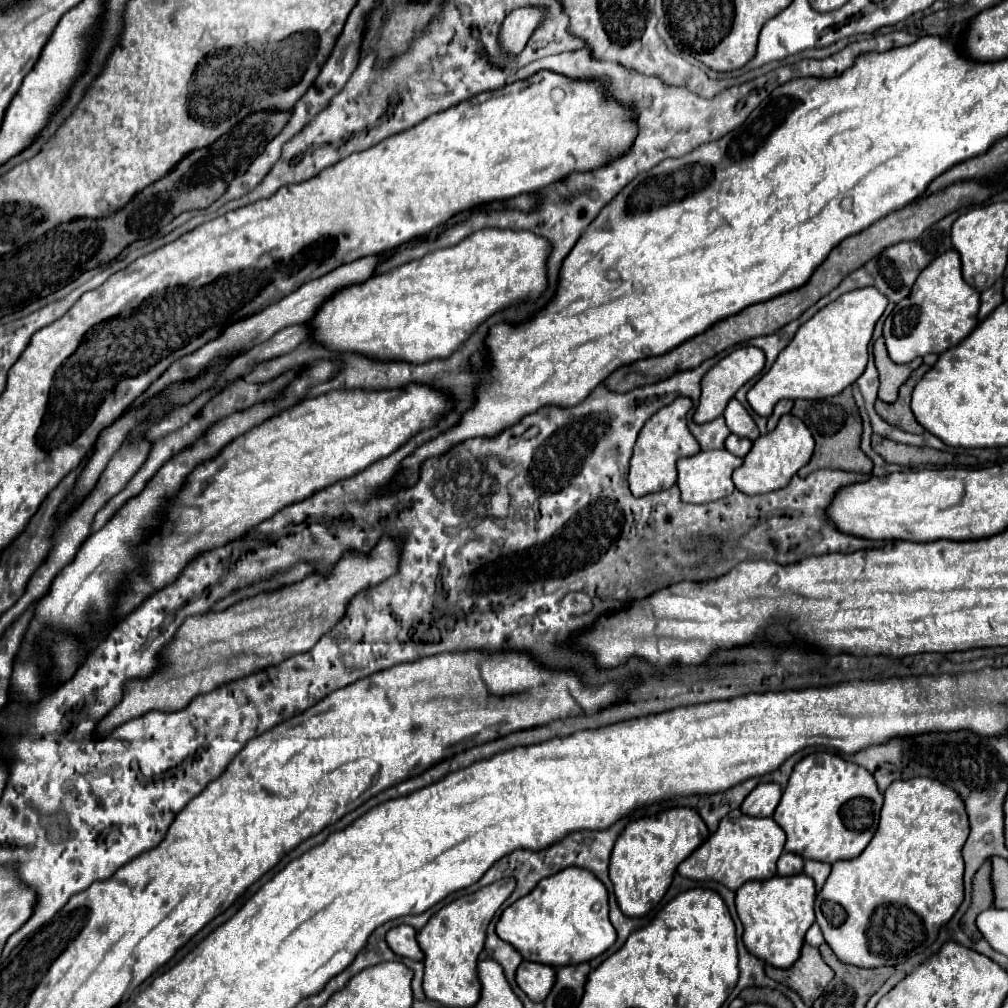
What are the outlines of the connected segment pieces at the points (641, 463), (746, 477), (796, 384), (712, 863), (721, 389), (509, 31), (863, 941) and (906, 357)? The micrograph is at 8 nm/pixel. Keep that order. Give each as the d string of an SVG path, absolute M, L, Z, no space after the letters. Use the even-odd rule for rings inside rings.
M680 397L668 407L662 407L662 411L650 417L642 427L638 441L634 445L634 455L630 459L630 473L628 473L628 485L634 497L670 489L676 483L676 461L680 457L690 457L700 451L698 441L694 441L686 425L686 413L690 411L690 407L692 401L688 397Z
M784 415L776 429L766 433L766 435L760 435L750 453L744 457L744 463L742 467L738 467L734 473L732 473L732 481L734 481L734 487L746 495L758 495L758 493L770 493L770 491L778 491L782 487L788 485L790 477L796 475L796 471L800 467L804 467L810 457L812 457L812 451L814 451L814 439L808 431L808 427L794 415Z
M864 287L844 293L820 309L796 331L794 339L778 355L770 371L746 393L752 411L760 417L768 417L774 405L782 399L826 399L852 385L866 369L868 343L886 305L888 301L878 289Z
M736 809L720 821L718 831L712 833L706 843L678 865L678 873L694 881L716 881L736 891L746 881L772 879L776 875L776 861L784 851L784 843L786 835L774 819L746 817Z
M740 347L736 351L732 351L728 357L720 359L704 377L702 377L702 397L700 397L700 405L694 411L694 421L696 423L708 423L714 421L716 417L720 417L728 405L728 401L734 397L734 393L748 383L750 379L754 379L760 371L764 369L764 353L758 347Z
M516 9L510 13L502 25L500 41L502 49L510 53L520 53L528 43L528 37L544 19L544 9Z
M914 777L914 779L908 779L908 781L894 781L894 785L890 785L890 789L886 789L886 793L884 793L884 807L882 807L882 813L880 813L880 823L878 823L878 829L876 829L874 837L872 837L872 841L868 843L868 849L862 851L862 855L856 857L856 859L834 863L826 885L822 887L822 891L816 897L816 907L814 907L816 909L816 923L820 925L820 929L824 933L824 939L830 945L830 949L834 951L834 955L842 963L856 965L856 967L884 967L884 965L904 963L910 955L922 953L926 947L930 947L938 937L938 927L942 923L946 923L956 913L960 903L964 901L962 847L964 847L968 835L970 835L968 813L966 813L962 797L954 789L950 789L948 785L944 785L944 783L940 783L936 779L930 779L930 777ZM938 875L942 877L940 887L934 883L934 877L938 877Z
M954 249L946 251L918 275L910 297L896 305L892 319L886 321L884 343L890 359L902 365L910 363L916 357L924 357L928 353L940 355L950 347L956 347L978 325L978 307L980 295L962 281L958 253Z

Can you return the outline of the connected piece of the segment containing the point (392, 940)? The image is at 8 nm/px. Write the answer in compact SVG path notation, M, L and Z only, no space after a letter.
M408 925L392 927L386 933L386 943L400 957L408 957L412 961L424 961L424 955L420 953L420 947L416 943L416 931Z

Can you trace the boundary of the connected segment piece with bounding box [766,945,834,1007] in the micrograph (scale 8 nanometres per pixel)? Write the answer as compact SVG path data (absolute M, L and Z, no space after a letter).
M804 945L800 959L788 969L766 965L766 975L794 989L808 1007L812 1007L812 1003L822 995L824 987L834 979L834 971L822 961L818 949L812 945Z

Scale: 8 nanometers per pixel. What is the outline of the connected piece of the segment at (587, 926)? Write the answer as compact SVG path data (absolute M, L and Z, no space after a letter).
M570 867L542 879L530 895L506 907L496 923L496 935L510 943L526 961L550 967L590 961L616 941L616 929L608 919L606 887L594 873L580 867Z

